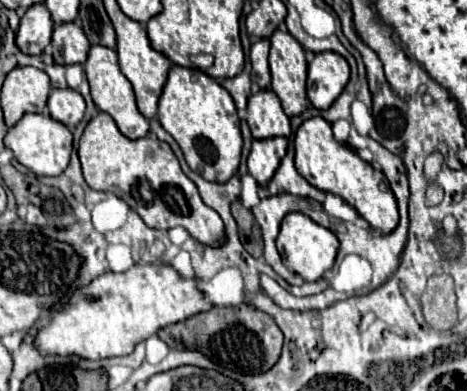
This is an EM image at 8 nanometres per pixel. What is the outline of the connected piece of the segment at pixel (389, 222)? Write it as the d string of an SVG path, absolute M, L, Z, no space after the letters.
M320 116L306 120L296 132L296 170L314 188L332 192L348 202L370 224L370 228L380 230L382 234L390 234L398 226L398 204L386 176L364 162L348 146L338 144L332 136L332 126Z

